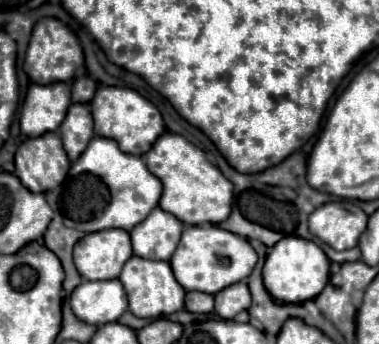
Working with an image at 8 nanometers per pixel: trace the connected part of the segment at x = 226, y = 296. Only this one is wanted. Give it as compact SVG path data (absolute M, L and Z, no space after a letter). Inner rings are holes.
M246 283L230 285L230 289L222 289L222 293L214 295L216 313L222 319L234 319L236 313L250 307L250 291Z

